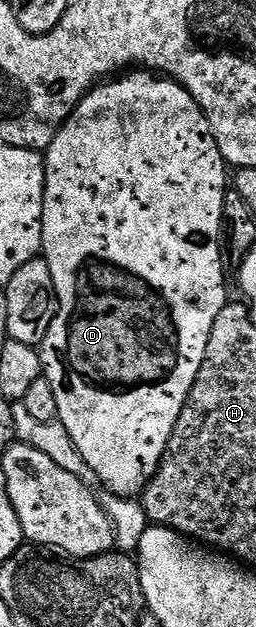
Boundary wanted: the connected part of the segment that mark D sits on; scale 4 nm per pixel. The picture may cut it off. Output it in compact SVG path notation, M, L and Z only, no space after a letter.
M146 68L132 69L88 92L64 120L53 144L47 146L43 167L45 192L41 256L49 264L49 272L53 272L53 288L59 301L57 316L39 350L43 377L49 380L57 399L57 421L63 425L65 432L69 432L88 471L96 474L103 481L104 488L112 490L115 498L135 498L142 495L159 471L169 436L173 436L181 408L185 408L189 392L197 380L197 372L201 372L209 332L213 332L213 320L217 320L221 308L229 301L227 290L223 287L225 275L219 247L223 240L223 201L229 189L229 167L223 161L209 120L197 100L189 96L180 82Z

